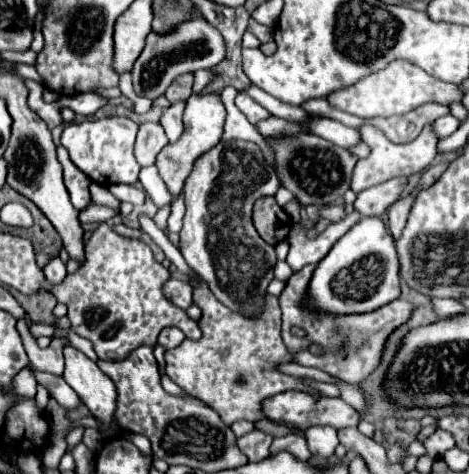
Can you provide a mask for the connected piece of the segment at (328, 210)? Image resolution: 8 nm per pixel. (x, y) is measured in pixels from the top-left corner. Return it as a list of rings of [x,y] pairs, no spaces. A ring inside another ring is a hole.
[[[325,206],[321,210],[321,216],[323,218],[331,218],[333,222],[339,222],[339,220],[345,218],[345,208],[343,206]]]

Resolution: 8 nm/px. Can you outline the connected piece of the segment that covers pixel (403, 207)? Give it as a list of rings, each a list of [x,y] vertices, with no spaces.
[[[405,196],[405,198],[401,198],[401,200],[397,200],[395,204],[389,206],[387,214],[389,214],[389,230],[391,230],[393,238],[401,236],[405,222],[407,222],[407,214],[411,210],[411,204],[413,204],[413,198]]]

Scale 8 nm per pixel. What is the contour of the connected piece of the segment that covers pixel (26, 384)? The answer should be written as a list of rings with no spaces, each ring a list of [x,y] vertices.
[[[31,364],[27,368],[23,368],[15,376],[15,380],[13,380],[13,392],[15,394],[21,394],[21,396],[27,396],[27,398],[33,398],[35,396],[35,378],[33,378]]]

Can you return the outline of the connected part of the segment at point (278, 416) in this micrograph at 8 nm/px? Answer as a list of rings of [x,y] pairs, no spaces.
[[[285,390],[281,394],[275,394],[273,398],[265,398],[261,404],[263,414],[279,424],[291,424],[297,430],[307,430],[311,426],[333,426],[333,428],[347,428],[358,426],[360,416],[349,404],[345,404],[341,398],[329,398],[329,396],[313,396],[301,390]]]

